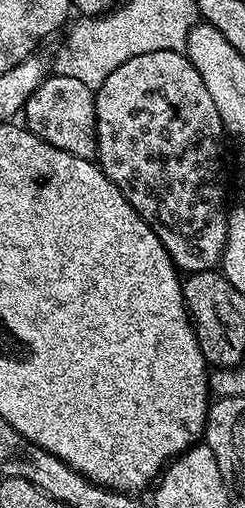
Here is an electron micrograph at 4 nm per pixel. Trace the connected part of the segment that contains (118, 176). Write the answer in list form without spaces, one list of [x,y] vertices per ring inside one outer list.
[[[160,50],[151,51],[148,54],[136,55],[120,64],[104,83],[99,86],[94,94],[94,110],[96,111],[96,139],[98,140],[98,155],[96,164],[102,170],[102,174],[132,203],[132,207],[156,231],[156,239],[168,251],[168,255],[174,260],[174,265],[183,274],[209,273],[219,268],[222,260],[222,252],[226,249],[226,218],[228,216],[228,204],[226,205],[226,173],[222,170],[222,137],[224,130],[220,111],[216,111],[216,103],[212,103],[212,95],[208,95],[208,87],[204,87],[204,79],[200,79],[200,71],[187,59],[185,52]]]

